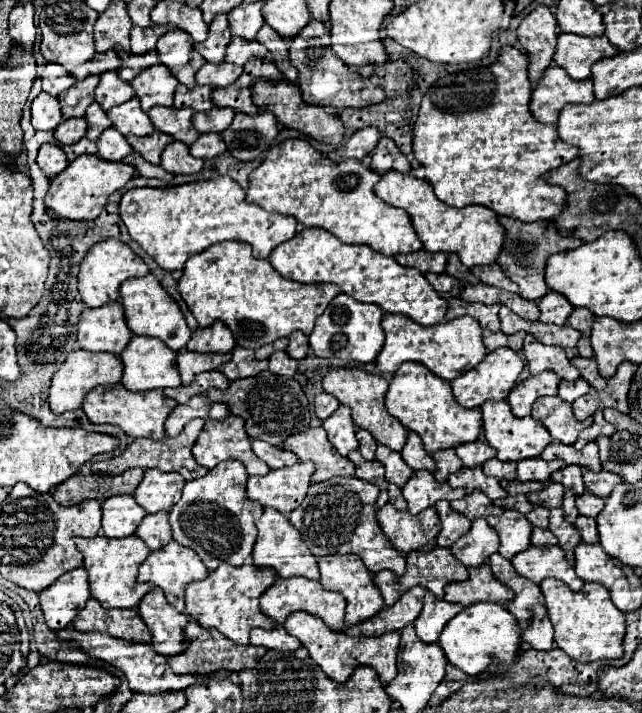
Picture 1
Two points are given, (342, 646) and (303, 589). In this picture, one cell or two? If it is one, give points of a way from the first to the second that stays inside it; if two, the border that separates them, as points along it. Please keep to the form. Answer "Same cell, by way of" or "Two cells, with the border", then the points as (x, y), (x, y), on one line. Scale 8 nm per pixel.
Two cells, with the border (283, 625), (290, 614), (302, 611), (318, 616), (334, 632), (344, 631)

